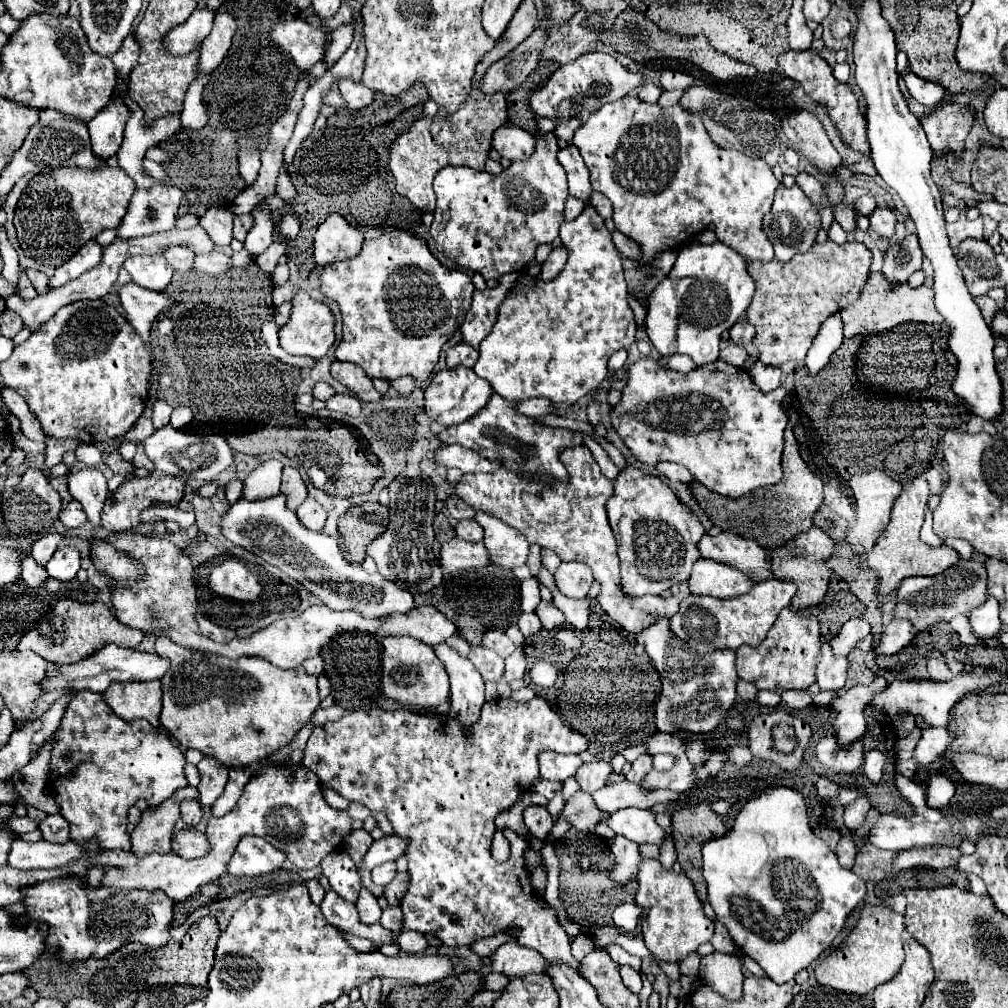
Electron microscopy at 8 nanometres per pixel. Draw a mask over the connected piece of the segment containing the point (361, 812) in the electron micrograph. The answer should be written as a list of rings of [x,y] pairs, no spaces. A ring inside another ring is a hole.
[[[351,802],[347,807],[349,816],[354,820],[364,821],[368,816],[371,815],[369,809],[360,803]]]

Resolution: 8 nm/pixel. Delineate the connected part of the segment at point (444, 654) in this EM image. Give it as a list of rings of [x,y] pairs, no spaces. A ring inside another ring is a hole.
[[[435,644],[435,656],[451,676],[451,710],[449,716],[473,724],[485,704],[485,684],[479,670],[465,656],[459,656],[449,644]]]

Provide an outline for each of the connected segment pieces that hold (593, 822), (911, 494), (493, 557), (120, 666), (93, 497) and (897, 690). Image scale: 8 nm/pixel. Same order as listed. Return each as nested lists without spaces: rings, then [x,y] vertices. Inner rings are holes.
[[[577,792],[569,802],[565,802],[561,816],[567,818],[573,828],[581,832],[593,832],[601,818],[601,810],[597,808],[597,804],[589,794]]]
[[[917,476],[911,484],[907,484],[903,488],[903,492],[899,494],[899,498],[893,504],[893,512],[891,512],[891,522],[887,526],[887,530],[879,536],[877,544],[873,546],[873,550],[867,554],[867,566],[877,574],[879,582],[877,582],[877,590],[879,594],[891,594],[899,582],[903,578],[909,576],[935,576],[945,572],[947,568],[955,566],[959,562],[959,556],[953,548],[941,546],[941,548],[933,548],[929,544],[925,544],[919,538],[919,530],[923,524],[923,516],[925,516],[925,508],[927,508],[927,498],[929,498],[929,484],[923,476]]]
[[[477,512],[475,520],[485,532],[483,544],[487,548],[491,564],[507,570],[525,564],[529,556],[529,544],[521,532],[497,518],[489,518],[485,512]]]
[[[107,644],[99,652],[83,658],[77,664],[69,666],[51,666],[41,680],[41,690],[43,692],[53,692],[53,690],[63,690],[63,688],[75,688],[75,690],[93,690],[93,692],[105,692],[105,688],[113,680],[137,680],[137,682],[147,682],[147,680],[157,680],[169,670],[169,660],[157,656],[157,654],[147,654],[139,652],[135,648],[121,648],[115,644]]]
[[[83,468],[67,476],[69,494],[79,500],[93,526],[101,526],[99,512],[107,500],[107,478],[97,468]]]
[[[977,670],[977,672],[971,672],[971,674],[957,674],[949,682],[933,682],[933,680],[905,682],[905,680],[895,680],[891,686],[887,686],[885,692],[877,694],[871,700],[871,706],[877,708],[879,712],[885,712],[885,714],[897,714],[899,710],[905,710],[913,716],[921,716],[931,726],[943,726],[945,728],[949,724],[949,712],[961,696],[965,696],[973,690],[989,688],[991,684],[999,682],[1001,678],[1003,676],[997,670]]]

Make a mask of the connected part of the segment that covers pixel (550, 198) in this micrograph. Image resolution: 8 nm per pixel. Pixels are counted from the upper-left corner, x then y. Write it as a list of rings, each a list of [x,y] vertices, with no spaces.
[[[537,134],[537,148],[525,162],[513,162],[499,176],[487,172],[473,172],[469,168],[443,168],[435,176],[437,210],[431,224],[431,236],[437,250],[453,258],[459,266],[479,272],[485,280],[501,278],[509,272],[521,272],[521,268],[535,256],[535,248],[541,242],[553,242],[559,236],[559,226],[565,220],[563,204],[569,196],[565,184],[565,172],[557,164],[557,138],[553,134]]]

